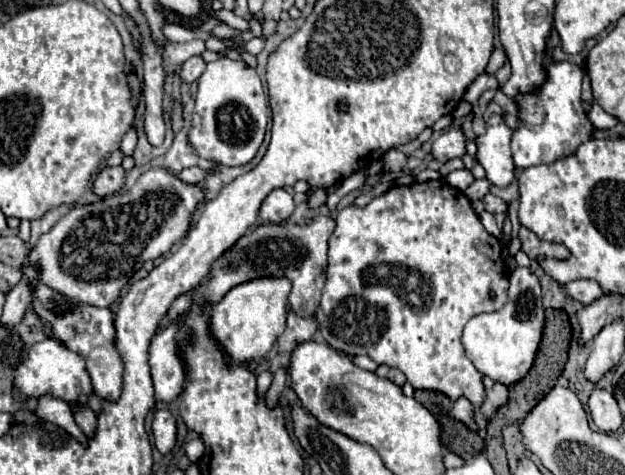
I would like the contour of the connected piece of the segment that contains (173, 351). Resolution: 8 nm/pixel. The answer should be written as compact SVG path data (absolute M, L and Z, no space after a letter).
M172 323L158 331L150 341L148 363L154 381L154 399L172 403L184 389L184 363L176 343L178 325Z

